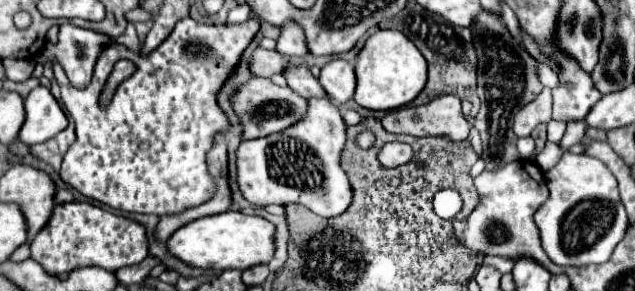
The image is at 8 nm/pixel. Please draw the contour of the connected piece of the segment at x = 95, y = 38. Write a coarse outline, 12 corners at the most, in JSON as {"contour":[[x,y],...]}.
{"contour":[[61,24],[37,62],[59,60],[73,86],[89,84],[99,52],[113,40]]}

